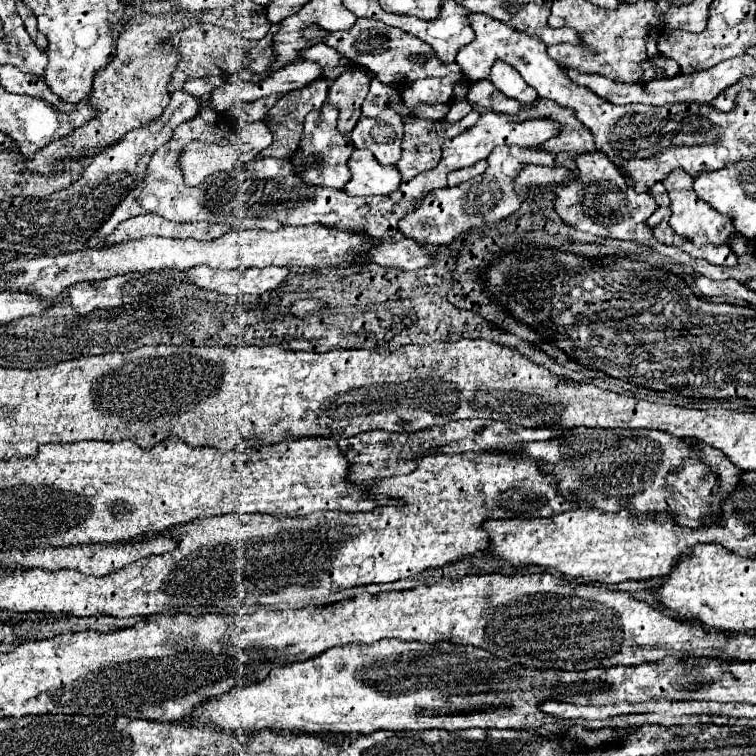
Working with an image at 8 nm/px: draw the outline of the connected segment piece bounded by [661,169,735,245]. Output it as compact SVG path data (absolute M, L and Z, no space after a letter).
M675 169L667 175L667 179L661 181L669 193L669 199L671 199L671 219L669 219L669 225L671 229L693 241L693 245L719 245L719 243L727 243L729 241L729 235L735 231L733 227L733 221L729 215L721 215L717 213L709 203L701 201L695 191L693 191L693 177L689 177L683 169Z

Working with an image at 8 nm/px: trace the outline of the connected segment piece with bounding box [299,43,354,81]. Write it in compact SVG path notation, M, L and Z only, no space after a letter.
M315 43L307 49L303 49L299 59L317 61L317 65L321 65L321 69L325 69L325 77L331 79L331 81L354 66L354 63L350 61L350 67L345 67L349 60L325 43Z

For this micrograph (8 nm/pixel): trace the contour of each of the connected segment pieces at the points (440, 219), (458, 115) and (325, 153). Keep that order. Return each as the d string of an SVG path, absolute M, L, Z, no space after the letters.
M497 147L489 157L491 161L485 173L473 177L471 181L459 183L455 187L443 187L443 189L435 189L433 193L427 193L417 203L417 207L399 221L399 233L407 239L413 239L419 245L439 247L439 245L449 245L461 233L471 231L475 227L495 227L501 221L505 221L511 213L515 213L523 203L523 197L519 197L513 191L513 179L519 175L521 167L525 163L553 167L555 163L555 155L545 153L537 147L529 147L529 149Z
M461 99L461 101L453 101L451 103L451 111L447 113L447 117L445 119L441 119L441 123L457 123L459 119L463 119L467 113L471 113L473 111L473 107L469 105L469 101L465 101L465 99Z
M323 105L321 109L311 111L305 119L303 137L301 137L297 153L301 153L301 161L305 161L305 157L315 157L315 155L317 155L317 161L313 161L313 165L305 165L305 169L301 169L301 165L297 165L297 161L291 159L293 169L297 169L297 177L301 177L301 181L305 181L307 185L343 189L351 177L349 167L347 167L347 159L353 151L353 145L351 143L339 143L339 141L351 141L351 139L337 133L337 109L333 105Z

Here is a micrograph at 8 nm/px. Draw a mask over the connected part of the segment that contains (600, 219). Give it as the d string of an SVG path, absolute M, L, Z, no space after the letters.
M601 151L577 155L575 161L579 175L555 189L555 209L559 217L567 225L591 235L637 241L641 245L649 243L653 233L645 221L653 209L657 209L653 197L649 193L635 193L631 187L627 187L623 173Z

